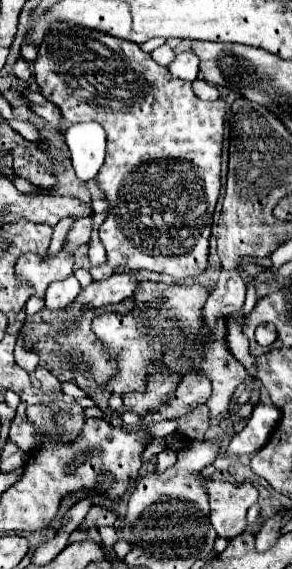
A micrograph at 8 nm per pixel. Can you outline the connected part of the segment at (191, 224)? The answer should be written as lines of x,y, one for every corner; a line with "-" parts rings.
57,24
49,36
45,38
45,42
39,46
39,54
37,54
37,62
35,62
35,82
41,86
41,94
53,102
55,106
59,106
61,114
63,114
63,124
61,124
61,132
75,124
75,122
97,122
105,128
107,132
107,158
105,164
101,166
99,174
97,174
97,186
103,190
107,202
109,202
109,216
105,218
105,222
99,226
99,236
101,242
107,250
107,262
105,266
99,268
91,268
91,276
95,282
101,282
105,278
109,278
113,274
113,270
117,266
125,266
131,270
153,270
153,272
161,272
161,274
169,274
177,280
183,280
187,276
197,276
207,268
207,250
209,250
209,234
211,234
211,224
213,224
213,212
215,212
215,202
219,198
219,188
221,188
221,146
223,146
223,132
225,132
225,100
215,100
215,102
205,102
201,98
197,98
197,94
193,92
193,84
191,82
181,82
177,78
173,78
167,68
159,66
149,54
145,54
139,44
133,42
121,42
117,38
109,38
109,34
101,34
95,30
85,30
79,26
69,26
69,24

